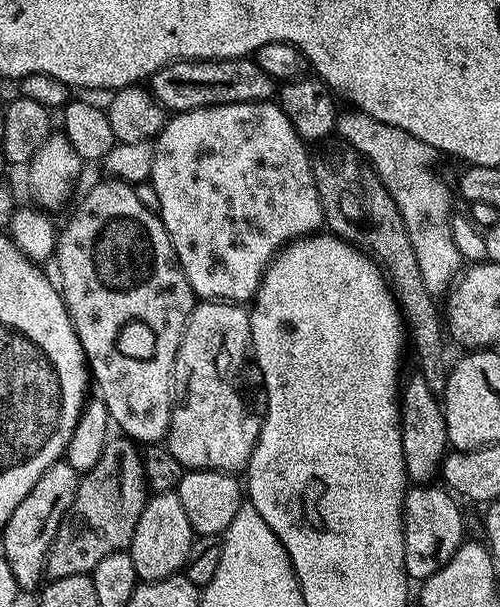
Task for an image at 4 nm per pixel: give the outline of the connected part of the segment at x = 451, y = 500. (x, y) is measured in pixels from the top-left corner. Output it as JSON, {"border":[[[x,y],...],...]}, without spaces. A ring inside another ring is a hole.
{"border":[[[436,484],[419,485],[405,494],[405,514],[403,515],[403,559],[407,575],[417,583],[427,580],[459,551],[466,540],[465,521],[461,518],[458,498],[448,488],[436,489]]]}

